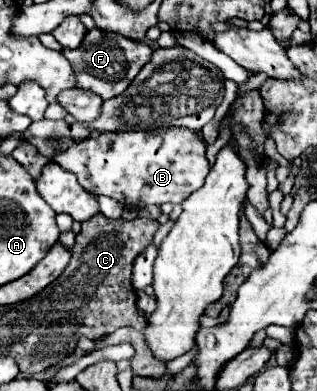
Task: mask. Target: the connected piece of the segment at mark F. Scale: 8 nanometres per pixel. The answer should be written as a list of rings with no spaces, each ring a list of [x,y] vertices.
[[[94,28],[94,30],[88,30],[86,38],[82,40],[82,46],[74,50],[64,48],[62,54],[68,58],[68,62],[76,72],[76,86],[84,90],[92,90],[102,100],[108,100],[122,94],[128,88],[128,84],[138,74],[138,70],[150,60],[152,48],[144,42],[136,42],[114,32]]]

